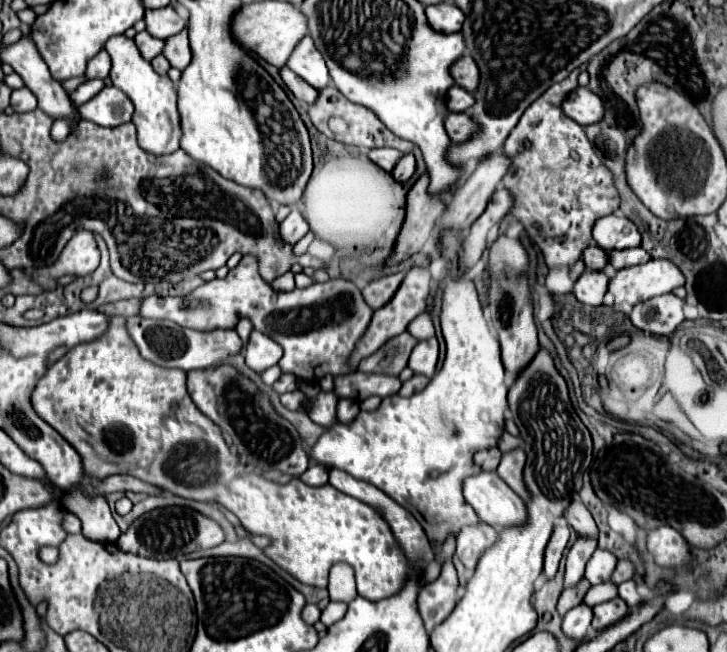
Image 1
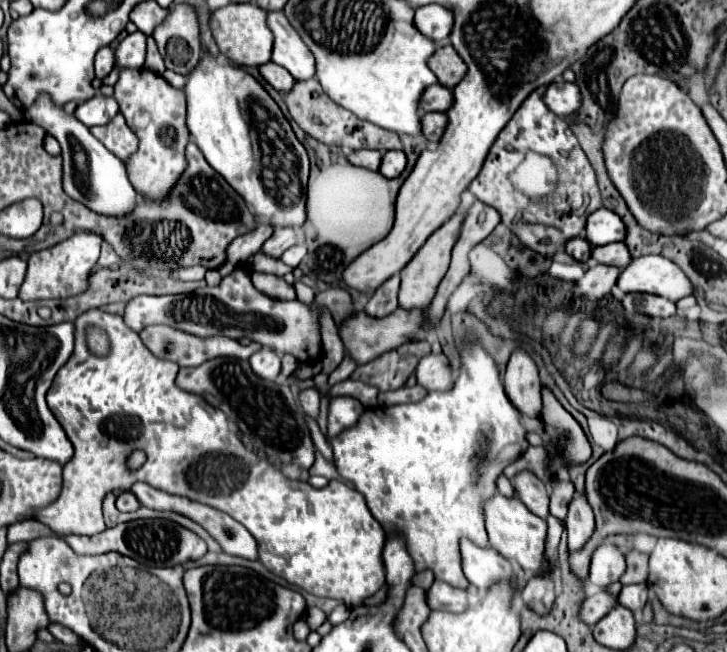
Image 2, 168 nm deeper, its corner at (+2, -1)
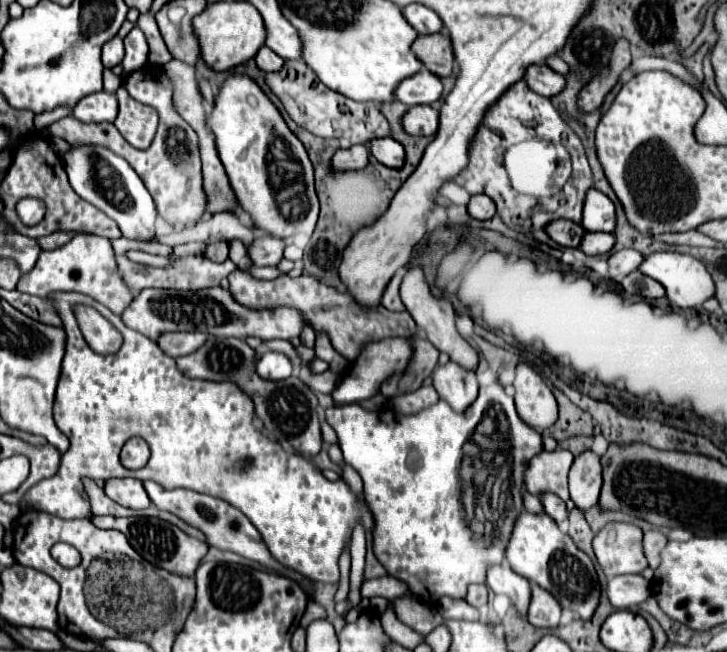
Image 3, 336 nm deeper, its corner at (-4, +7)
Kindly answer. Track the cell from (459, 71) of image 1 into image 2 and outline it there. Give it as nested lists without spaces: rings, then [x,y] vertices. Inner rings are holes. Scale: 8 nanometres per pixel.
[[[453,45],[439,47],[431,55],[431,61],[427,61],[427,65],[435,73],[437,81],[443,87],[447,87],[447,89],[453,89],[463,79],[465,71],[467,71],[463,59],[457,55],[457,51],[453,49]]]

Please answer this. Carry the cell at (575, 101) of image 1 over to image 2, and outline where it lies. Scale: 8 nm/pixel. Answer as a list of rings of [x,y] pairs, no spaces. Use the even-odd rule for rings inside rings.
[[[557,77],[545,91],[545,105],[557,115],[571,115],[579,109],[579,87],[575,83],[567,83],[563,77]]]

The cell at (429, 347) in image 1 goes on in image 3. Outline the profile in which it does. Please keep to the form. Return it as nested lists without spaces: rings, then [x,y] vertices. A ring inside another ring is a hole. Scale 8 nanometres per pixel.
[[[455,361],[435,367],[433,385],[439,397],[449,401],[457,411],[467,409],[467,405],[475,401],[479,389],[475,373],[457,365]]]

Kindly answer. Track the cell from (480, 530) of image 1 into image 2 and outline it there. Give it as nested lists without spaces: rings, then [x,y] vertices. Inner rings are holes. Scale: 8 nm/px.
[[[465,539],[461,541],[461,557],[465,577],[481,591],[487,591],[499,581],[515,581],[513,565],[491,547],[481,549]]]

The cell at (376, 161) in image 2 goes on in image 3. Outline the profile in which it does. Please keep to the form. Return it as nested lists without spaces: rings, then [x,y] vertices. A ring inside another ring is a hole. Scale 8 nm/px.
[[[353,145],[349,149],[339,149],[335,155],[333,155],[333,167],[339,169],[339,171],[345,171],[345,169],[363,169],[369,165],[369,147],[367,145]]]

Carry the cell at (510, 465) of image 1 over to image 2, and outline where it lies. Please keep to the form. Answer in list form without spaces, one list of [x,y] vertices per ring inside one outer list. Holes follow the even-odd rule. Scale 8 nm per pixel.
[[[521,471],[515,475],[515,491],[517,497],[525,503],[525,507],[537,517],[545,519],[549,515],[549,493],[543,481],[539,481],[533,473]]]

